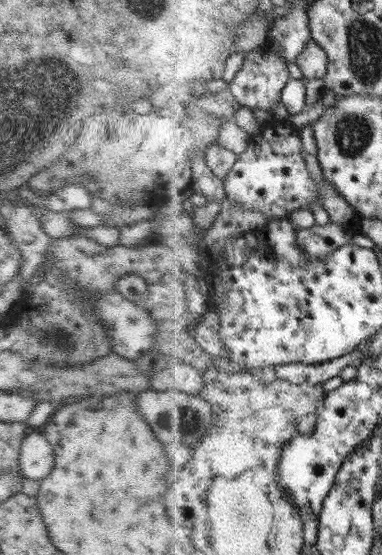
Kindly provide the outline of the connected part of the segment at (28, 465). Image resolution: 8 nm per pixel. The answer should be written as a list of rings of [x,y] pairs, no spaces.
[[[28,432],[21,442],[18,462],[25,478],[41,481],[54,468],[53,446],[42,432]]]

